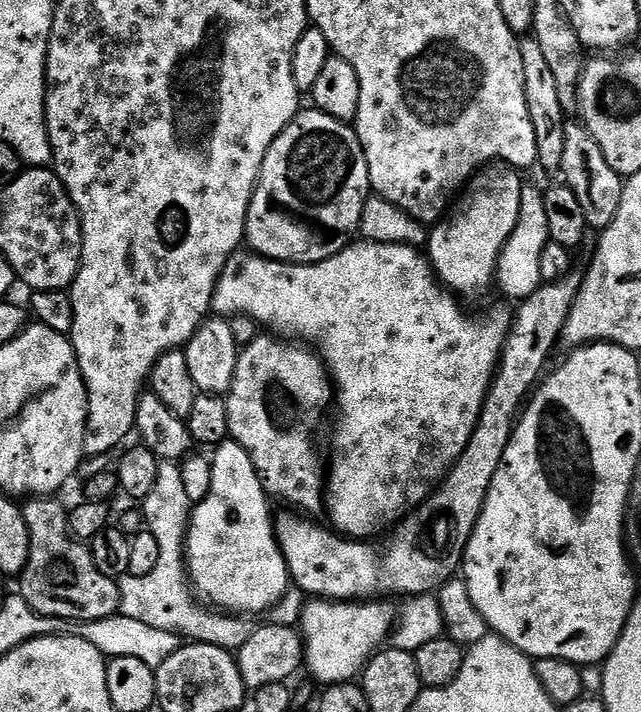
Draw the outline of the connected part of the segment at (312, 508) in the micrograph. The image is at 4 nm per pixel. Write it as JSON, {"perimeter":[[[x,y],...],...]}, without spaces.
{"perimeter":[[[272,334],[257,335],[256,339],[243,345],[236,363],[232,388],[226,394],[228,435],[243,446],[246,454],[250,454],[250,462],[254,462],[254,470],[264,491],[273,501],[281,500],[284,503],[281,505],[309,517],[323,513],[326,508],[326,500],[322,495],[326,488],[326,464],[320,461],[320,452],[312,441],[312,431],[323,418],[324,403],[331,396],[333,399],[334,385],[328,365],[324,363],[319,351]]]}

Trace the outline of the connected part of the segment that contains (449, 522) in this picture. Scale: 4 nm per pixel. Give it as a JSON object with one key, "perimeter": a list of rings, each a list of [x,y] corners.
{"perimeter":[[[576,274],[545,283],[529,300],[517,307],[520,309],[515,309],[512,327],[508,329],[504,351],[500,354],[496,375],[488,389],[488,397],[484,399],[474,434],[439,489],[437,548],[432,553],[424,552],[422,541],[408,536],[405,540],[390,541],[388,549],[380,556],[378,549],[371,548],[371,543],[345,538],[327,527],[315,528],[307,524],[312,522],[295,511],[280,510],[284,512],[275,513],[276,540],[280,544],[280,552],[286,558],[291,583],[305,597],[333,602],[372,602],[377,598],[392,598],[388,596],[427,596],[435,593],[461,571],[464,551],[480,517],[488,487],[517,427],[516,415],[523,404],[525,407],[538,381],[545,375],[544,367],[556,343],[561,343],[566,318],[580,292],[581,283],[581,277]]]}

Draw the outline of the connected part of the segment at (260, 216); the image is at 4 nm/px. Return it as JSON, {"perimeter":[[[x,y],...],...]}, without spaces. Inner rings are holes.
{"perimeter":[[[315,106],[309,109],[309,112],[297,112],[290,126],[286,126],[270,146],[250,202],[244,227],[246,244],[265,260],[280,260],[284,264],[317,264],[326,258],[334,258],[334,254],[353,243],[360,230],[362,210],[373,195],[370,166],[355,127],[321,112]]]}

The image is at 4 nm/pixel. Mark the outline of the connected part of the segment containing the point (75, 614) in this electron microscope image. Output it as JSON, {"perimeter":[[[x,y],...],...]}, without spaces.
{"perimeter":[[[28,498],[23,501],[24,517],[26,526],[30,530],[30,558],[28,565],[24,567],[19,577],[19,595],[23,596],[36,615],[59,620],[71,620],[79,622],[82,620],[101,620],[114,612],[114,580],[106,577],[98,570],[92,557],[91,547],[87,543],[77,542],[69,533],[68,517],[69,509],[63,508],[56,498]]]}

